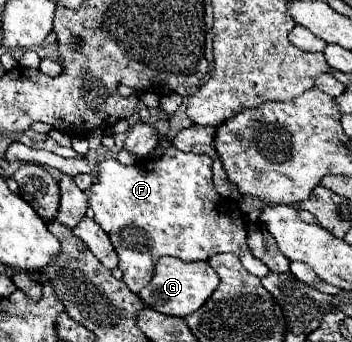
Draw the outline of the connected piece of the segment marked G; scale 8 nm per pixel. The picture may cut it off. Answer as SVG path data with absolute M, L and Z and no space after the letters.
M161 257L155 265L149 285L139 291L139 297L145 305L149 305L151 309L159 313L187 317L193 311L197 311L213 295L217 285L219 285L219 275L207 261L183 263L181 259L175 259L175 257Z

